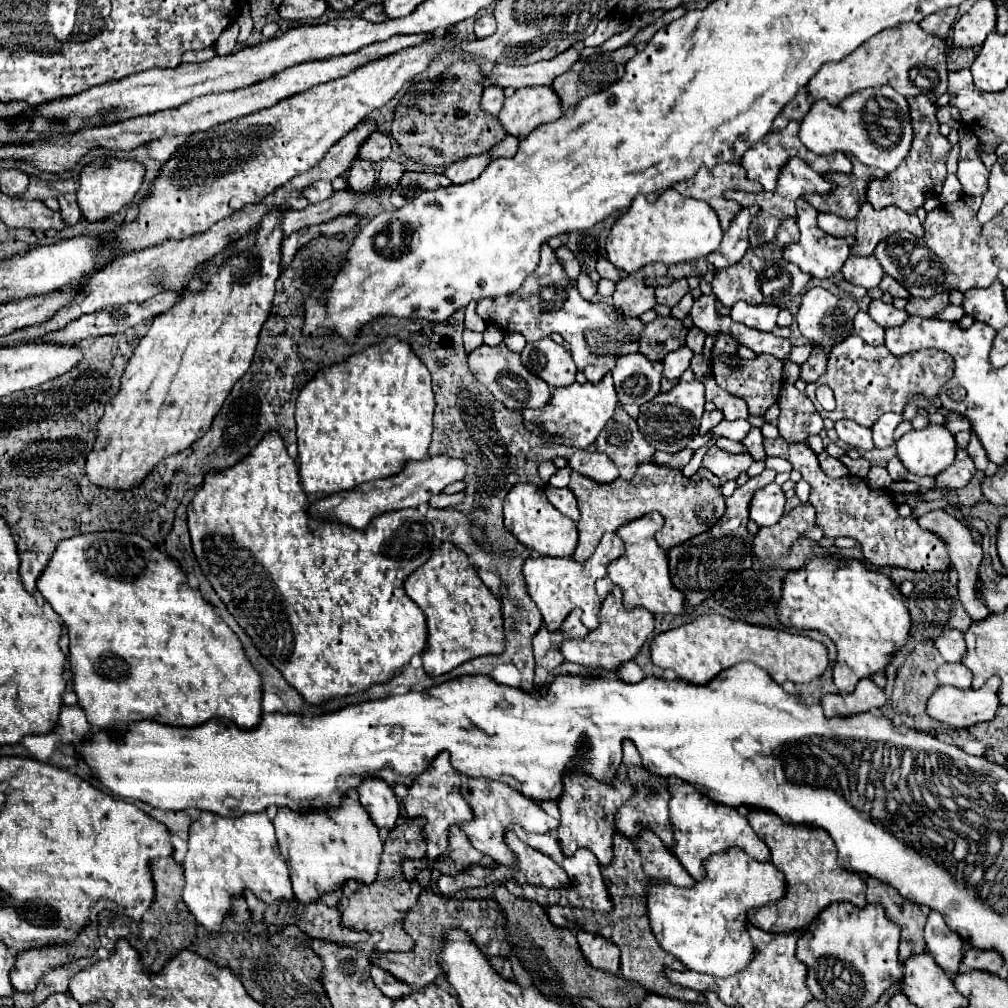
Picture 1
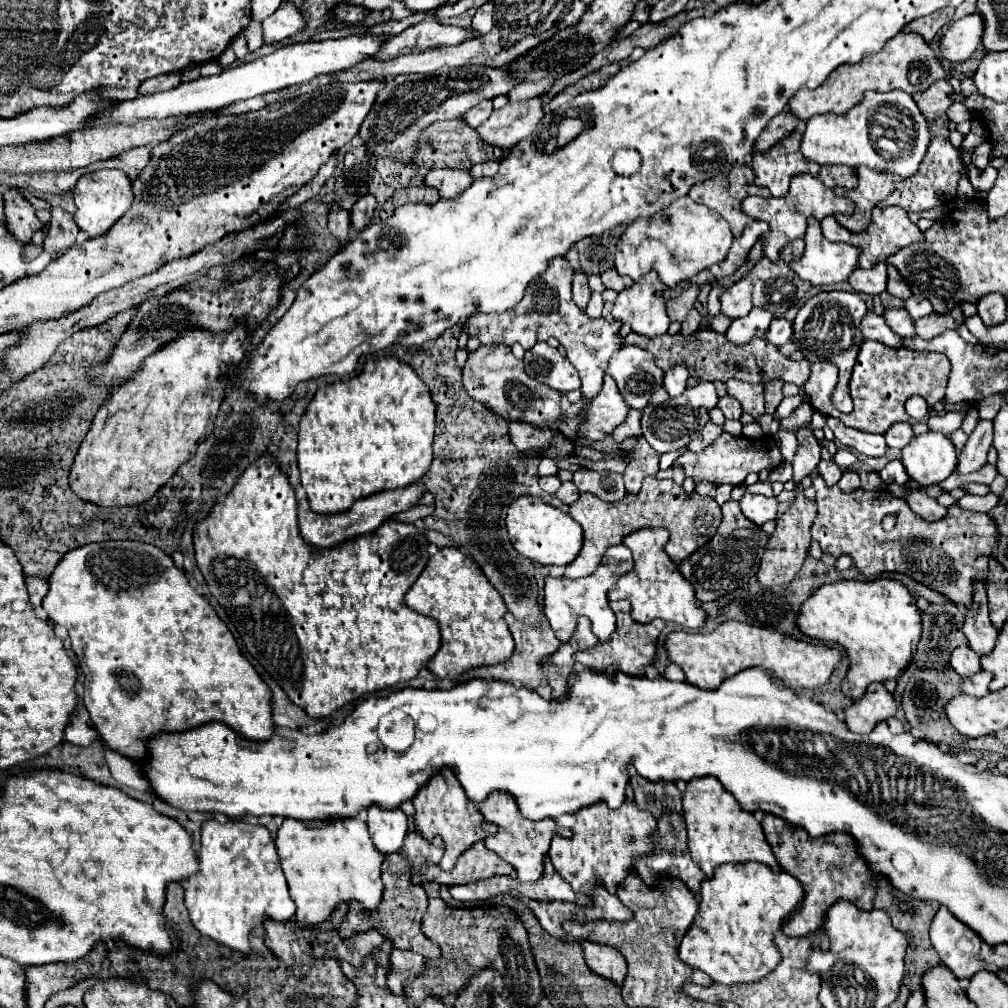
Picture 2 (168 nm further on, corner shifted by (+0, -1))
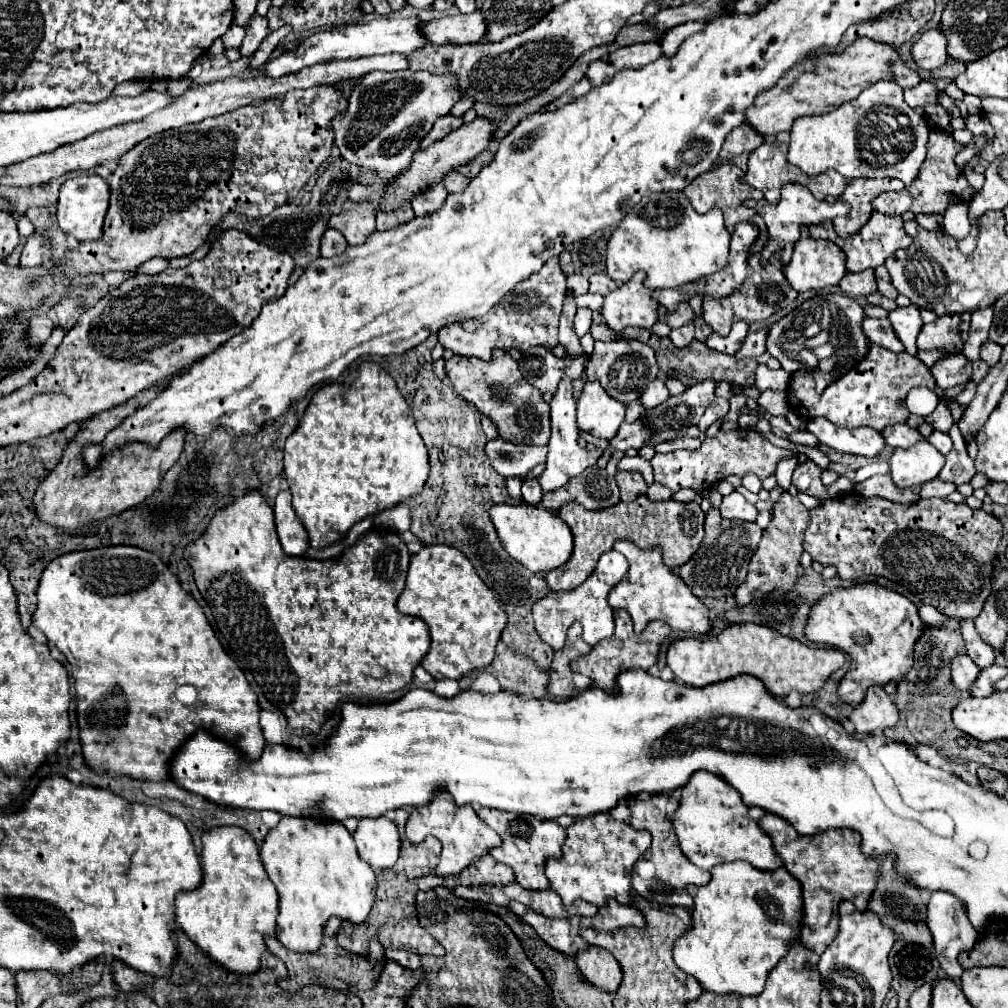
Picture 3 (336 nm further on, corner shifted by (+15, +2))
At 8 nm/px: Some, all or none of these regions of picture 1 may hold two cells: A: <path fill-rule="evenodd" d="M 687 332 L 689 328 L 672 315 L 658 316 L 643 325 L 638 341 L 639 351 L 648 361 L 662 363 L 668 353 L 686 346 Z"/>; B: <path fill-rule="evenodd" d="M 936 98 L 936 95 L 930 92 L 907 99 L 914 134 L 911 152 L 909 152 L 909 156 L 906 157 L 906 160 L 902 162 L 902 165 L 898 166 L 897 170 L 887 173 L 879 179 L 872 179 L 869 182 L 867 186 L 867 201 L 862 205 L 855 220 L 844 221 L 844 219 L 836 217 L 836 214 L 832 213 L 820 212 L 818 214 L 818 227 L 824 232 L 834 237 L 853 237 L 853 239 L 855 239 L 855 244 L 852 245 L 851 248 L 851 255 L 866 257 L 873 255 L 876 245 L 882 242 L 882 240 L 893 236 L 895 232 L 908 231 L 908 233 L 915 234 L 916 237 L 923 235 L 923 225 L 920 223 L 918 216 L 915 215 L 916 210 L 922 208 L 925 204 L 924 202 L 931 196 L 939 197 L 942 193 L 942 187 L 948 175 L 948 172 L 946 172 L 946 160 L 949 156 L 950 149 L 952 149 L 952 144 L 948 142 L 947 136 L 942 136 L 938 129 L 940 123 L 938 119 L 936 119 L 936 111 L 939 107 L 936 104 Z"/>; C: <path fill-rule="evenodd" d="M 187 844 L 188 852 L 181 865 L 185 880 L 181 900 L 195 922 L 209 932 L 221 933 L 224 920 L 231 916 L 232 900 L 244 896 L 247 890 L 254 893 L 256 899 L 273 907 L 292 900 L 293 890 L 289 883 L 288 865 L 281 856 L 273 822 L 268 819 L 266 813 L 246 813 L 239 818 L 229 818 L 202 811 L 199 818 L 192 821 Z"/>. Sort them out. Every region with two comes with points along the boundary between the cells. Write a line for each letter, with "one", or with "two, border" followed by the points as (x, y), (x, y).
A: one
B: two, border (867, 200), (875, 209), (883, 208), (887, 205), (895, 205), (914, 214)
C: one

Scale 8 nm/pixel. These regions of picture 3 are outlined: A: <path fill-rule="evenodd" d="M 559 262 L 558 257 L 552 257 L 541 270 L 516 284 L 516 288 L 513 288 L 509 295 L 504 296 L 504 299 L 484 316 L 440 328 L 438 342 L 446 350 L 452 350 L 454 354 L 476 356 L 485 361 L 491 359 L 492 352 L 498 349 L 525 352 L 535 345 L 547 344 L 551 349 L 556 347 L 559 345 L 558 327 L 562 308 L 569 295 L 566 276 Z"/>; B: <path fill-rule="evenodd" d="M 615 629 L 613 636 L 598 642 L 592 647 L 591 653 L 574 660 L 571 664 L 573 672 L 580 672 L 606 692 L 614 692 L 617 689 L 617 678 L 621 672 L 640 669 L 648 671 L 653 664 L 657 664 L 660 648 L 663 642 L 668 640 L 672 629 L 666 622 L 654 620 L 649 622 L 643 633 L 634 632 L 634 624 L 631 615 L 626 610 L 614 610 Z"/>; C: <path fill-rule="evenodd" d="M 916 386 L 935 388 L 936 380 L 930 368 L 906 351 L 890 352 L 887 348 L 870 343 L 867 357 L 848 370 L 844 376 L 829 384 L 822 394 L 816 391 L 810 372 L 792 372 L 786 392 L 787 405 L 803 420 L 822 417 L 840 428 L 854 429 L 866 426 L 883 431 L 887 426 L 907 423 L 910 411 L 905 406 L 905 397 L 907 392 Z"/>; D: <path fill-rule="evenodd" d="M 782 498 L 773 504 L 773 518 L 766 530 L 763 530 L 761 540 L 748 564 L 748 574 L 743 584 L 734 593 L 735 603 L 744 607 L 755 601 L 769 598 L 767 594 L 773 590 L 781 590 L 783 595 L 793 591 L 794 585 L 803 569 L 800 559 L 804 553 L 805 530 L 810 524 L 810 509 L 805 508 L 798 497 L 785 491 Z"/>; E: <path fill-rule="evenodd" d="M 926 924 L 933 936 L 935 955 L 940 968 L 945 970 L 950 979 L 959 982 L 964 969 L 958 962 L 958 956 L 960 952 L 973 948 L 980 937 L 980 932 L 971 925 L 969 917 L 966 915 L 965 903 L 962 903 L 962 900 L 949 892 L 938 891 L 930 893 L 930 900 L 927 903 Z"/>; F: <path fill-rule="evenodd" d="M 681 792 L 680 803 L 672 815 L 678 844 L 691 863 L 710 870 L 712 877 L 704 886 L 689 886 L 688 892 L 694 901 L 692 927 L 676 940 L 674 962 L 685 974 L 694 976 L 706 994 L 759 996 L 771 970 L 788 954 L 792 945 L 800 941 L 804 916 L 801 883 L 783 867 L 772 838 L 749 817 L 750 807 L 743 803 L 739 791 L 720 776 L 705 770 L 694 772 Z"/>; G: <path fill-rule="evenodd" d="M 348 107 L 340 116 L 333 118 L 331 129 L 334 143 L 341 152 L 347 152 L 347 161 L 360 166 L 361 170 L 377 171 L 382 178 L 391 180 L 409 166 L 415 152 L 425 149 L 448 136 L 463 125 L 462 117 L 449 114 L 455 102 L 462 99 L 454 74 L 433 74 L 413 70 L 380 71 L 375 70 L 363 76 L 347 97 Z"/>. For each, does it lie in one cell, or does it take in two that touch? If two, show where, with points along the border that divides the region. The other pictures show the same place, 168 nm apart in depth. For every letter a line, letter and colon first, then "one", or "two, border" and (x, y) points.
A: one
B: one
C: one
D: one
E: one
F: two, border (782, 867), (762, 870), (743, 860), (734, 860), (719, 863), (710, 871)
G: two, border (448, 114), (441, 115), (432, 124), (418, 143), (420, 148)

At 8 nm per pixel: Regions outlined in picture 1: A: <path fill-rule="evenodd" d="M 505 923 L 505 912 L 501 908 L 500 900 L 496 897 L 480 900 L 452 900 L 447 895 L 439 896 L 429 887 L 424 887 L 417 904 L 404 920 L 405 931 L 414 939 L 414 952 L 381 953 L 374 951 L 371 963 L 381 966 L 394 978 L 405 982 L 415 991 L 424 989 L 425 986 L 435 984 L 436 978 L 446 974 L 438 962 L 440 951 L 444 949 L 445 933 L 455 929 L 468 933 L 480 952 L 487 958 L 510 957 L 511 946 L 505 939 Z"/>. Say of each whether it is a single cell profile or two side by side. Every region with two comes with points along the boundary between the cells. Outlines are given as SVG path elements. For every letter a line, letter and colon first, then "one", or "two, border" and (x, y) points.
A: one

